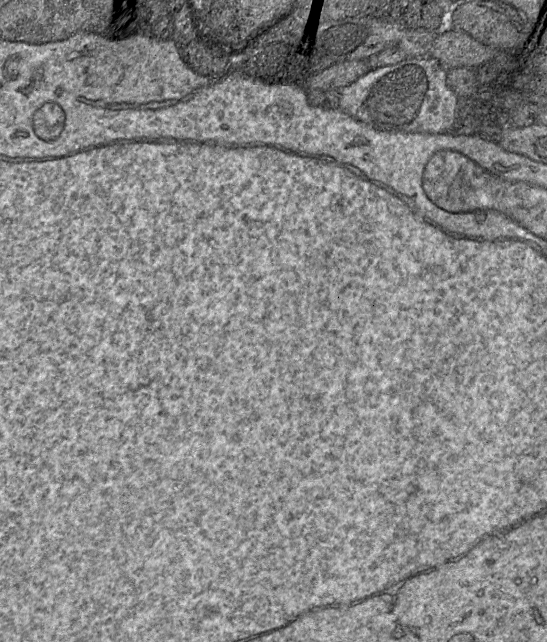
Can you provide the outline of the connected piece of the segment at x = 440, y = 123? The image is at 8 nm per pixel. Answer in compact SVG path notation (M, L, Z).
M431 55L373 69L341 89L340 94L338 110L378 131L444 133L450 131L457 119L458 97L447 84L445 68Z

